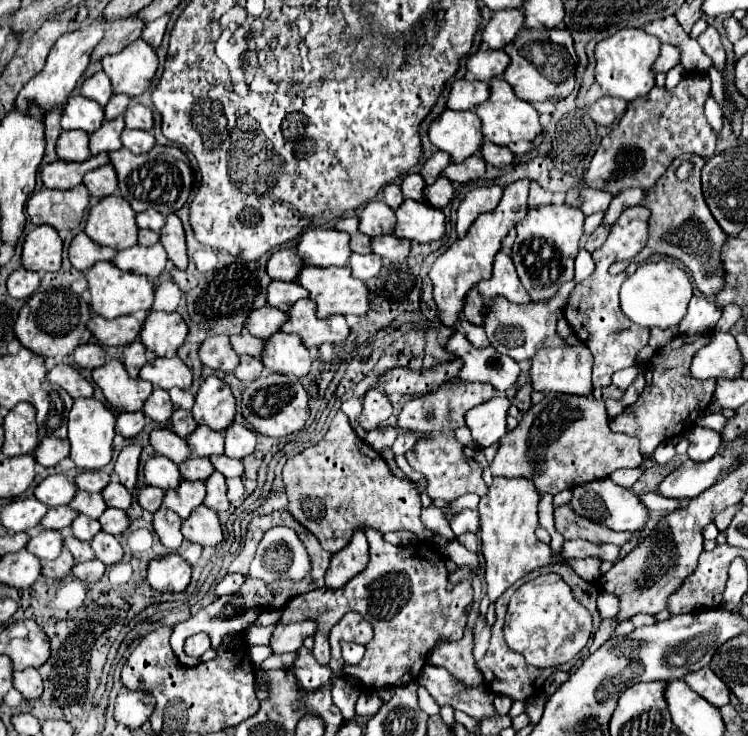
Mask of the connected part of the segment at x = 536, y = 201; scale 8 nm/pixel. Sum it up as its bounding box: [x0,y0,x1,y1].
[529,182,553,208]

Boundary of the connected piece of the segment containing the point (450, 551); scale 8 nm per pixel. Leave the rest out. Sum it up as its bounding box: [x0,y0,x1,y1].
[446,541,479,566]

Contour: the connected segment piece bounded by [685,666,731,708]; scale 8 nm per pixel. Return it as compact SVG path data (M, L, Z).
M709 666L697 670L697 672L691 672L685 676L685 682L689 684L689 688L693 692L697 692L699 696L703 696L707 702L711 702L713 706L721 708L725 704L729 704L729 698L731 698L731 690L727 688L727 684L723 684Z

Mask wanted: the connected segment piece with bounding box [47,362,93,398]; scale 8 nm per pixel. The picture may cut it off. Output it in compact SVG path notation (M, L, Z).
M63 362L55 364L55 366L49 370L47 378L49 378L51 384L57 384L57 386L61 386L63 390L67 390L71 398L91 398L91 396L93 396L93 386L91 386L91 382L87 382L87 380L79 374L79 370L75 370L75 368L69 366L69 364L63 364Z

